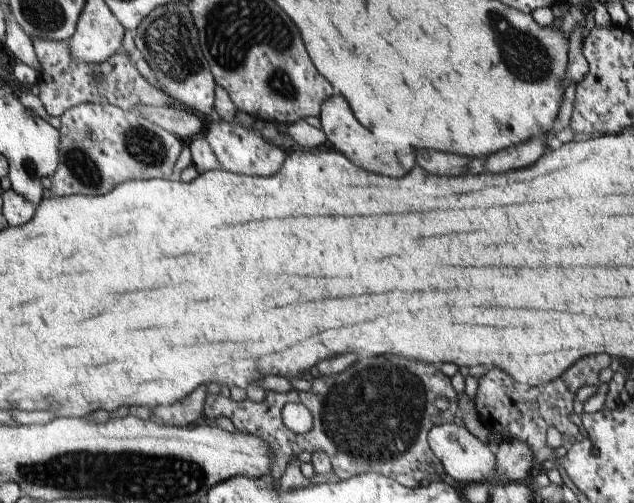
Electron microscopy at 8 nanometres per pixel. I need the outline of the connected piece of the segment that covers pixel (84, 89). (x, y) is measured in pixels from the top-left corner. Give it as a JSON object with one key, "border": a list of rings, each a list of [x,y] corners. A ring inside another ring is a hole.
{"border":[[[33,38],[34,52],[40,63],[40,95],[47,113],[61,117],[67,109],[79,103],[113,104],[124,110],[137,109],[138,106],[171,107],[174,99],[163,90],[151,84],[139,74],[131,56],[126,51],[115,53],[100,64],[86,64],[72,59],[68,40],[42,40]]]}

